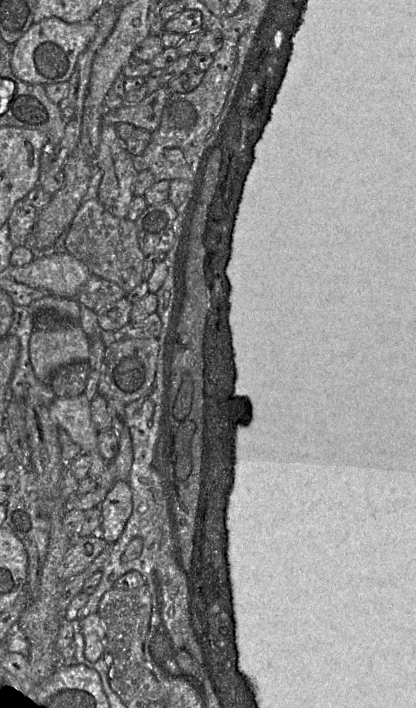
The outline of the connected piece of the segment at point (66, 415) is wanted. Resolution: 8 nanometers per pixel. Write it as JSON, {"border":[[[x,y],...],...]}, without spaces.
{"border":[[[84,394],[71,398],[55,398],[48,406],[50,415],[59,428],[66,430],[71,439],[89,456],[91,465],[88,477],[96,483],[106,467],[99,455],[98,433],[91,419],[91,401]]]}

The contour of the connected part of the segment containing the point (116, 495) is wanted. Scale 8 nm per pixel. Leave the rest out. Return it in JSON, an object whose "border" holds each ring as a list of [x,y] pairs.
{"border":[[[117,481],[99,506],[101,537],[113,545],[122,534],[131,515],[131,490],[127,482]]]}

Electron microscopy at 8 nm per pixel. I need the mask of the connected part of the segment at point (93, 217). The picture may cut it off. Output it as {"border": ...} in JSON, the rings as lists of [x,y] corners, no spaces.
{"border":[[[97,198],[81,204],[68,229],[64,245],[68,253],[88,267],[91,275],[115,283],[126,294],[143,281],[146,256],[139,247],[135,221],[114,216]]]}

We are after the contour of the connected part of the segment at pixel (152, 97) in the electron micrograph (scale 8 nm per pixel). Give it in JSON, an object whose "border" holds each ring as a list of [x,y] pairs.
{"border":[[[160,87],[139,103],[123,104],[116,109],[106,109],[102,115],[102,125],[129,123],[135,128],[152,133],[159,126],[170,93],[167,87]]]}

